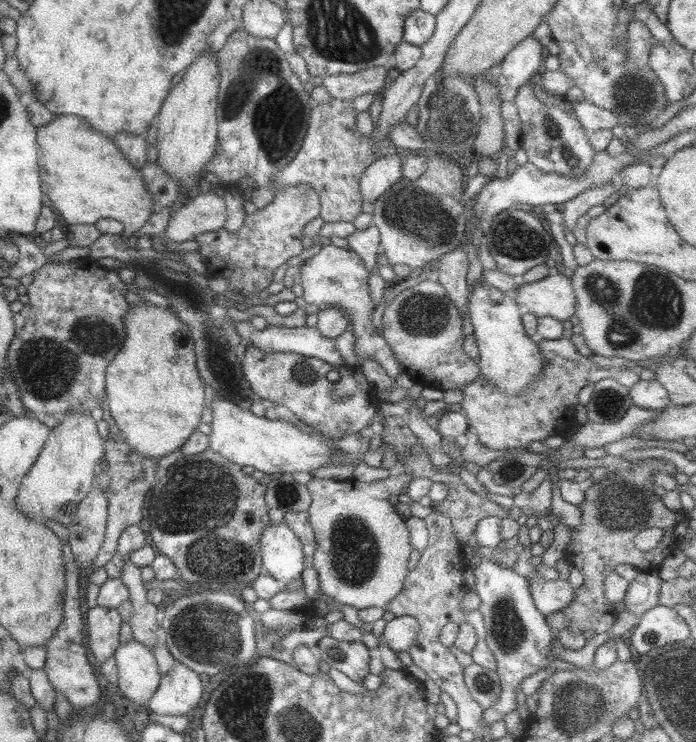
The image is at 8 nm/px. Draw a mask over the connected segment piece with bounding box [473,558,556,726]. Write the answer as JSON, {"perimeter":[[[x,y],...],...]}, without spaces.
{"perimeter":[[[487,558],[474,566],[476,594],[481,601],[477,609],[487,628],[486,644],[496,658],[496,674],[500,678],[501,693],[492,706],[484,709],[482,724],[491,726],[517,708],[517,694],[524,678],[556,660],[552,655],[552,642],[556,633],[548,625],[547,617],[541,614],[532,601],[528,579],[516,573],[513,568],[504,568]]]}

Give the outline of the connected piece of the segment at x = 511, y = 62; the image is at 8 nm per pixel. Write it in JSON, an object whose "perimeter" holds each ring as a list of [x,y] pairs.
{"perimeter":[[[532,36],[524,38],[506,54],[497,85],[502,103],[512,102],[518,88],[541,72],[545,54],[545,48]]]}

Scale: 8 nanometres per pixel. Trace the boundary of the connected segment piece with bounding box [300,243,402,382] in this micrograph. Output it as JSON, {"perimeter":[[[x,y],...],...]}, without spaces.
{"perimeter":[[[332,243],[324,245],[318,254],[307,258],[301,264],[300,282],[304,289],[302,298],[322,310],[332,307],[344,311],[351,322],[350,330],[356,337],[354,353],[358,356],[358,367],[364,360],[374,360],[380,364],[386,375],[396,382],[402,368],[390,346],[376,332],[371,322],[374,303],[370,298],[369,274],[370,272],[355,252],[344,250]]]}

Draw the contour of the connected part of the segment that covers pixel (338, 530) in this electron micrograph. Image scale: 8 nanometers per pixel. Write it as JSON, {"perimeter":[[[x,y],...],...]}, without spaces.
{"perimeter":[[[410,474],[389,476],[380,481],[364,483],[354,479],[337,481],[336,479],[313,478],[305,486],[310,492],[311,505],[307,508],[308,522],[312,527],[317,542],[314,551],[313,567],[316,569],[320,593],[319,603],[313,602],[307,610],[322,610],[324,599],[331,598],[340,605],[351,606],[357,611],[382,608],[398,596],[404,586],[410,552],[414,548],[410,544],[410,534],[406,528],[406,519],[396,512],[396,508],[388,500],[390,496],[402,493],[406,482],[412,481]]]}

